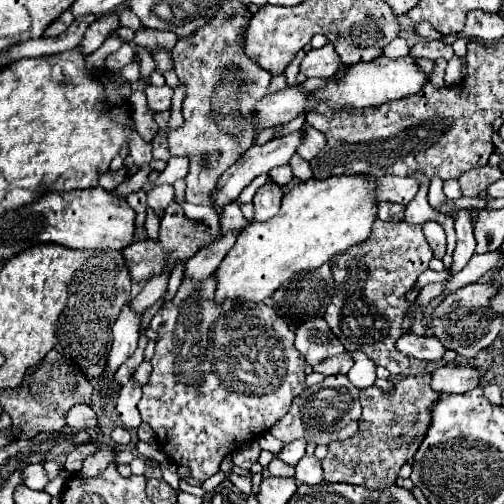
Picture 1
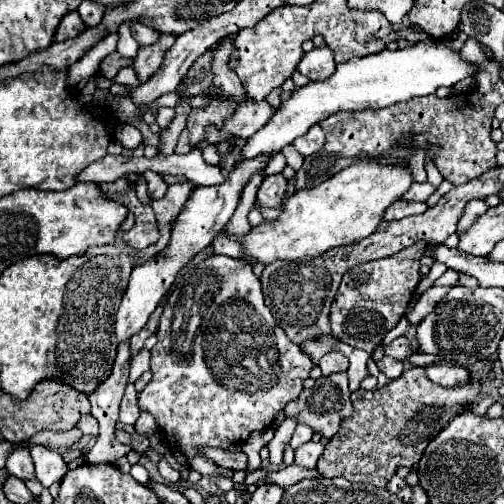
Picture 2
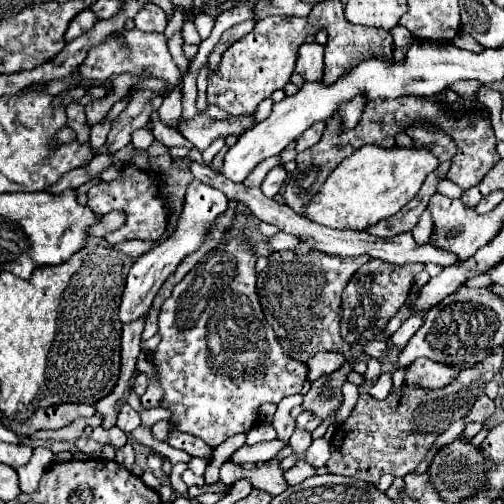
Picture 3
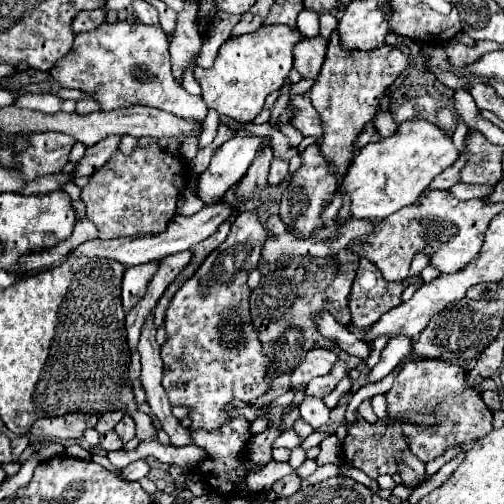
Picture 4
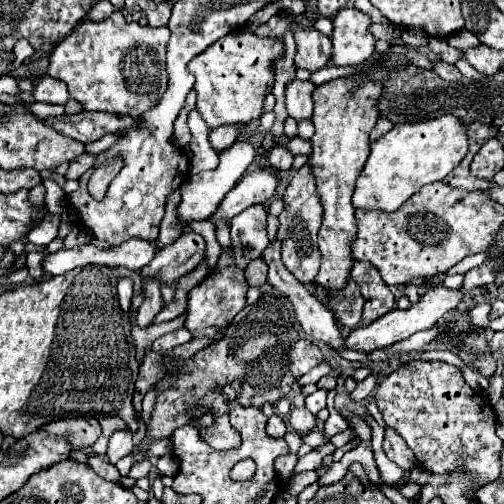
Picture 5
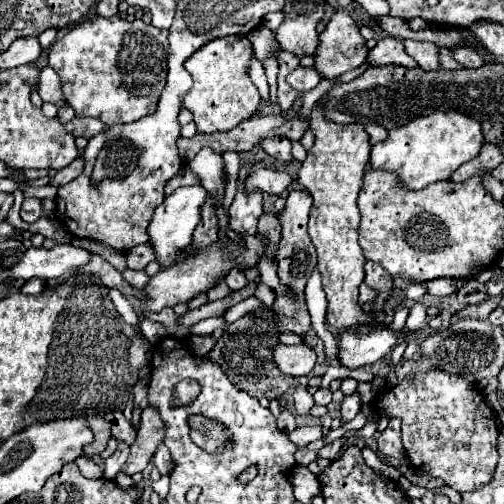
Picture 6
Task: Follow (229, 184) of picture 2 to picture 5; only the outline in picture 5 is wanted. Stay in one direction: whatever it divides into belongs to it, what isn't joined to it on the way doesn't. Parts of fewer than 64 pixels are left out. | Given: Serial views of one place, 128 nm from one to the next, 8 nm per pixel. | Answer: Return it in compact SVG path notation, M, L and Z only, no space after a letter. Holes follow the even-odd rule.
M120 278L118 284L116 284L116 288L118 288L118 302L120 302L120 308L122 308L124 312L128 312L130 300L132 300L132 280L130 280L130 278Z

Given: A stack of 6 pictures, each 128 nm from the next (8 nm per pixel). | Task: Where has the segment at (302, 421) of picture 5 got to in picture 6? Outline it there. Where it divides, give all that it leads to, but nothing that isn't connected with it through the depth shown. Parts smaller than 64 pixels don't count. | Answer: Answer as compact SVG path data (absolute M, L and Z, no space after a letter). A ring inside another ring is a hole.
M296 386L294 394L292 394L292 406L298 416L308 416L310 408L314 406L314 398L304 386Z

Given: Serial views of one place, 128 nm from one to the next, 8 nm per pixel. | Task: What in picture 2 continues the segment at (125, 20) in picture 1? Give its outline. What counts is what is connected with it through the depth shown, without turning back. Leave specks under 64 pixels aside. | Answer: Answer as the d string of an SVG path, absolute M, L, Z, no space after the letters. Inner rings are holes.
M134 24L132 26L132 36L138 42L138 46L150 46L150 44L158 42L160 32L156 32L156 30L152 30L152 28L144 26L144 24Z

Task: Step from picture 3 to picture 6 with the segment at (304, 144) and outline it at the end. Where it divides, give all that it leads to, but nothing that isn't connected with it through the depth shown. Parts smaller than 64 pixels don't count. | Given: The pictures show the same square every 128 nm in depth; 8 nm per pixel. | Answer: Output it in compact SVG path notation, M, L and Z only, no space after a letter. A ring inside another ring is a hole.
M298 66L296 70L292 70L292 72L286 76L286 80L288 80L288 84L290 84L294 90L304 92L304 90L316 88L316 84L320 82L320 76L318 76L318 72L316 72L314 68L302 68L302 66Z

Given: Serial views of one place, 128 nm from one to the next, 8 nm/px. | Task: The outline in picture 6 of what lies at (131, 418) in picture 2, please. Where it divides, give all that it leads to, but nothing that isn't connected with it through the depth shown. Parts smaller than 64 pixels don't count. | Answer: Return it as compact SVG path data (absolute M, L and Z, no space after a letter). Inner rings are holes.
M120 442L120 444L118 444L118 450L116 450L112 456L108 456L106 462L104 462L104 478L114 480L114 476L116 476L116 474L120 472L120 468L124 466L126 458L128 458L128 446Z

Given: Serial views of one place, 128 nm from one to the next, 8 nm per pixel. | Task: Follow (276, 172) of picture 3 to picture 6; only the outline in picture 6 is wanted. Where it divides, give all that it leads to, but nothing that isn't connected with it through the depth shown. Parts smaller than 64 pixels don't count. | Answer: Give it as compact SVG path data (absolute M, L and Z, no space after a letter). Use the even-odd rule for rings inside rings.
M272 138L272 140L262 140L260 142L262 150L266 154L270 154L272 158L276 160L282 160L282 162L290 162L292 160L292 154L290 154L290 140L288 138Z

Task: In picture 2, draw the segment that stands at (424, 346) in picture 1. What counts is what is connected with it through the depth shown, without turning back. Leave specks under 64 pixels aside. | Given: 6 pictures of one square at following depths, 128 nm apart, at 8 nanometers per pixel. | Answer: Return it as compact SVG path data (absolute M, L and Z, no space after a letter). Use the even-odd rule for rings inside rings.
M400 336L400 338L392 340L392 342L384 348L384 354L386 354L386 356L398 358L398 360L404 360L404 358L408 358L408 356L414 354L414 352L418 352L418 350L412 348L412 344L410 344L410 340L408 340L406 336Z

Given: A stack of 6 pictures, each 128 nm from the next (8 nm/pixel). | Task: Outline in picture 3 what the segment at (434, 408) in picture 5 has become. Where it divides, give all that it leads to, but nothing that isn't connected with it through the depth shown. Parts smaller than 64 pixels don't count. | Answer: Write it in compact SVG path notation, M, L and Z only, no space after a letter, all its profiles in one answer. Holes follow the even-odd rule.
M416 360L406 368L404 386L418 386L426 390L436 390L450 384L458 377L460 368L452 368L434 360ZM486 395L481 396L476 400L467 416L465 417L466 423L479 422L485 424L488 422L488 418L494 414L495 404L493 400Z

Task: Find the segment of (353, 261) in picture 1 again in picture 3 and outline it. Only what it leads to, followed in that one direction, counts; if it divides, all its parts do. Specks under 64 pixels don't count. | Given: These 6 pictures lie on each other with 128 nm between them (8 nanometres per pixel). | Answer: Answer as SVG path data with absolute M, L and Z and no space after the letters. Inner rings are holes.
M370 260L360 266L350 278L342 294L342 324L340 336L348 344L364 344L374 340L388 324L388 320L398 312L398 308L408 300L414 272L408 266L394 266L382 260ZM382 374L382 376L374 382L374 386L368 390L368 394L370 394L372 398L376 398L376 400L384 400L384 398L388 396L388 392L390 392L390 386L392 386L392 374Z

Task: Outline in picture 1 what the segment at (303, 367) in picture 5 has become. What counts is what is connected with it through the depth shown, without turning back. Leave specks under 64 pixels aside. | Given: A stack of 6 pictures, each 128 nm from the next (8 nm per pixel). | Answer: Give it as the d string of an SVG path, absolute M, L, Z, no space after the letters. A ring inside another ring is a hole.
M344 352L344 354L336 354L336 356L332 356L332 358L316 364L316 366L314 366L314 372L320 372L320 374L324 374L324 376L348 374L348 370L352 368L352 364L354 364L354 360L350 358L348 352Z

